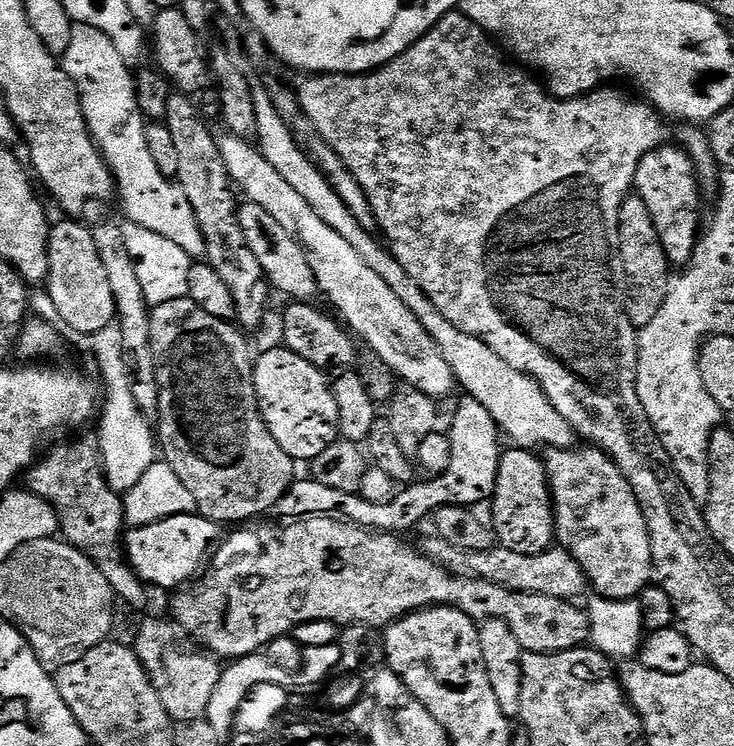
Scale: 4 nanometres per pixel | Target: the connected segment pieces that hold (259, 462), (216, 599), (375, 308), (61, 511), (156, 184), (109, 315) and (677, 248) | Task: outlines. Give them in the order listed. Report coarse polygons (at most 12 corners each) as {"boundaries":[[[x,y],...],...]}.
{"boundaries":[[[155,305],[163,459],[221,526],[271,513],[274,442],[235,323]],[[332,514],[229,531],[173,618],[231,662],[421,608],[589,643],[579,603]],[[219,141],[229,181],[302,246],[339,319],[433,398],[452,367],[410,306],[255,143]],[[95,439],[56,444],[26,473],[63,539],[146,607],[122,543],[124,502]],[[73,23],[64,72],[127,219],[193,258],[198,218],[146,146],[133,69]],[[92,229],[48,233],[46,289],[59,323],[93,336],[116,320]],[[675,143],[638,162],[646,204],[669,265],[690,262],[702,185]]]}

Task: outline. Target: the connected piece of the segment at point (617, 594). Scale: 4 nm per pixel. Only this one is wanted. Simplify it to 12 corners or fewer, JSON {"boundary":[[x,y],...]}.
{"boundary":[[601,448],[543,457],[556,540],[595,595],[654,580],[646,518]]}

